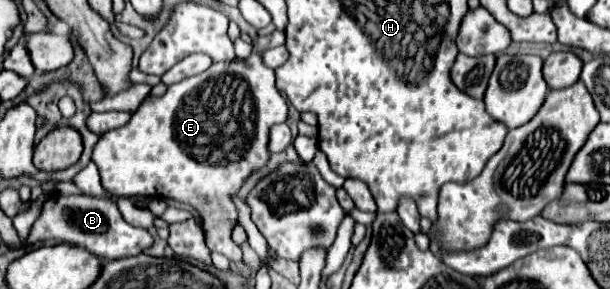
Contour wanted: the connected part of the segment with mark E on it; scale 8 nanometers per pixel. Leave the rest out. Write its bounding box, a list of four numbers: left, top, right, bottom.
[92,30,288,261]

